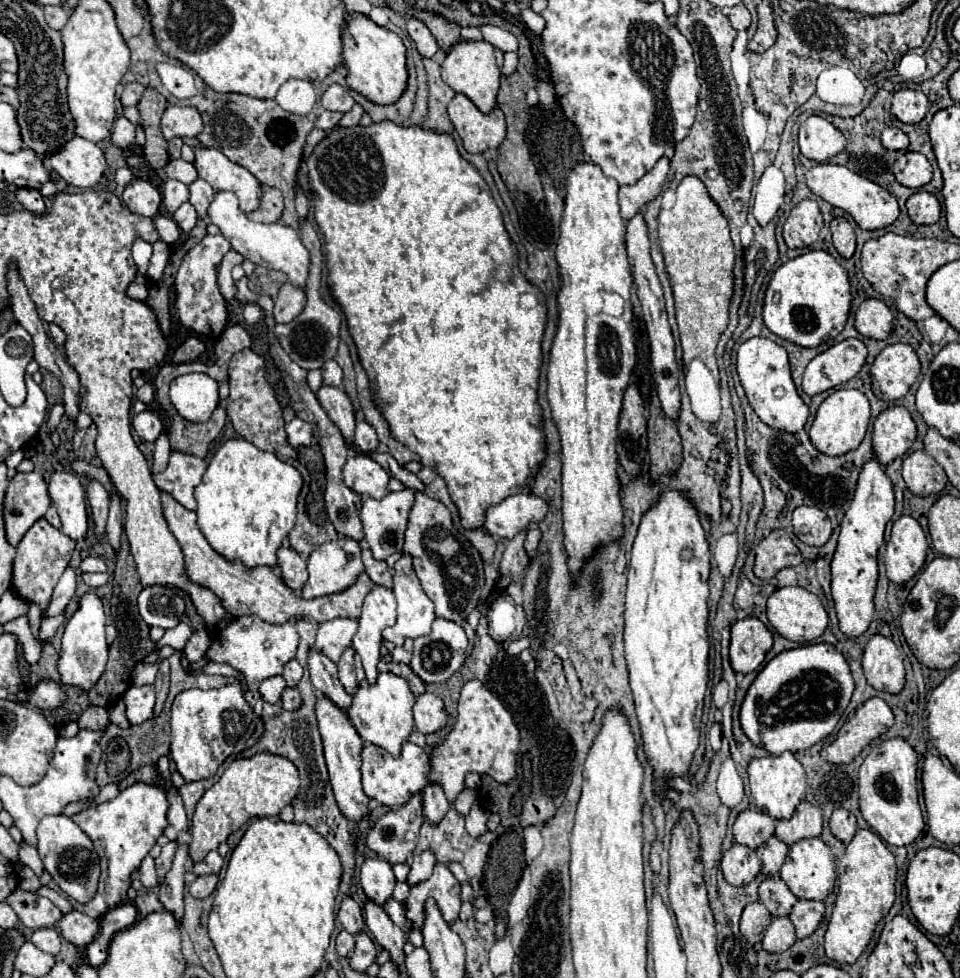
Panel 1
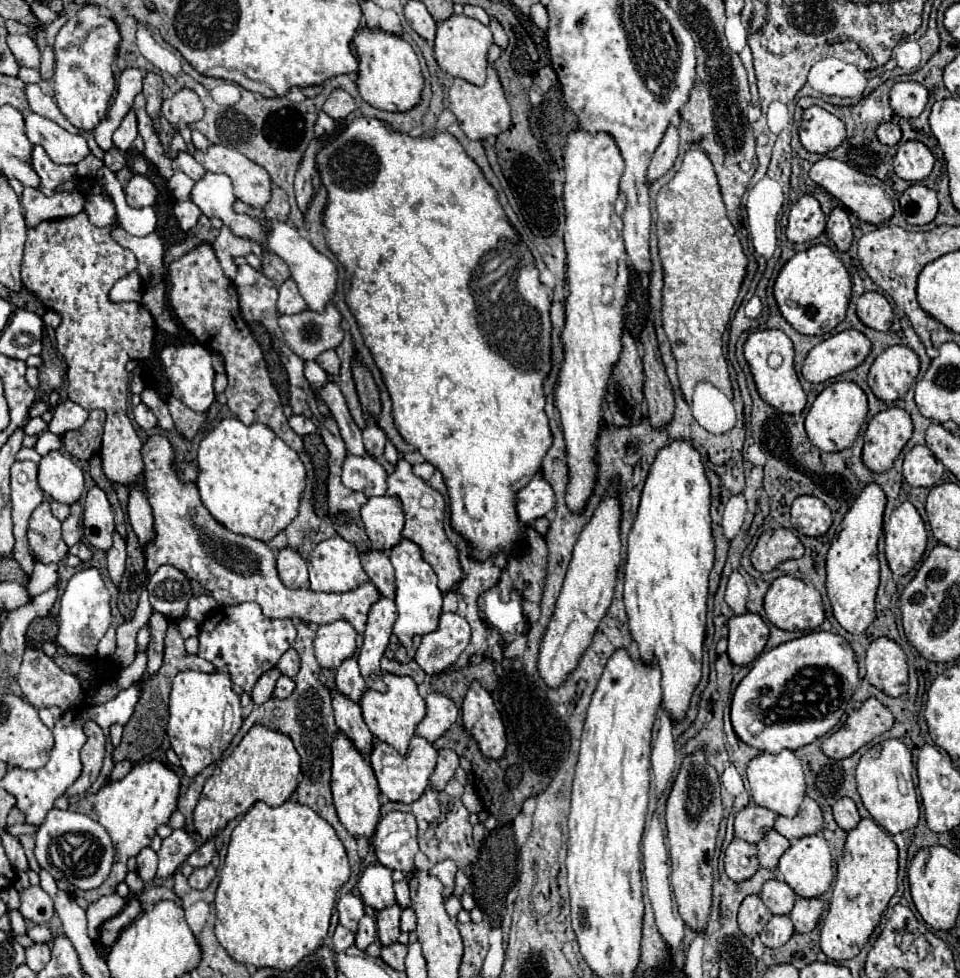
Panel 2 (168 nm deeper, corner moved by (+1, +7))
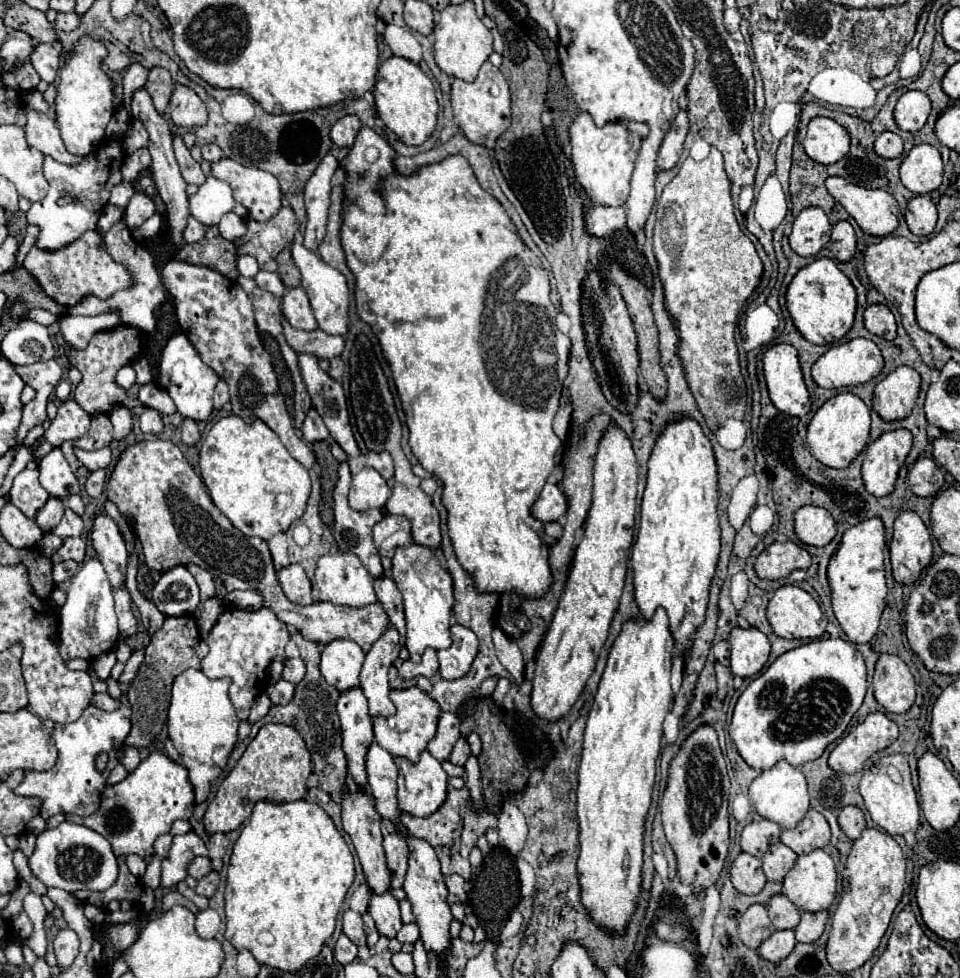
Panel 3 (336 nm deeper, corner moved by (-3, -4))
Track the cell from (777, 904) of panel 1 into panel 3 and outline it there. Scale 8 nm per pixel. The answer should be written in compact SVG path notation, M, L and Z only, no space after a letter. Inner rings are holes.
M775 894L767 904L767 912L775 930L795 928L801 918L801 910L785 894Z

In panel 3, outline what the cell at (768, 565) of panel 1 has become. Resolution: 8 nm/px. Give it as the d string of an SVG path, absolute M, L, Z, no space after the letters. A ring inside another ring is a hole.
M789 540L789 542L773 542L771 546L767 546L755 562L755 572L759 578L779 580L789 576L797 568L809 566L811 566L809 552L803 546Z

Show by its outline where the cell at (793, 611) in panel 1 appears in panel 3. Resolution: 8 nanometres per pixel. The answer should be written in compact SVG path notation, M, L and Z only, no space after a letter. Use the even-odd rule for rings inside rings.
M781 586L769 600L767 618L781 638L815 640L825 634L827 618L817 600L797 586Z

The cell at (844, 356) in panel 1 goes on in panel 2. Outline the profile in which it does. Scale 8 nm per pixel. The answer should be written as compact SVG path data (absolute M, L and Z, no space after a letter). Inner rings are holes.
M847 329L815 345L805 359L801 373L811 383L823 383L861 365L869 351L871 341L861 331Z

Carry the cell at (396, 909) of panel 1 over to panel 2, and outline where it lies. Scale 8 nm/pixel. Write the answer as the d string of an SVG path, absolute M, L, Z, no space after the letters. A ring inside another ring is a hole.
M407 907L407 909L403 909L403 913L401 913L401 931L409 933L409 931L413 931L413 929L415 929L415 911L413 911L411 907Z

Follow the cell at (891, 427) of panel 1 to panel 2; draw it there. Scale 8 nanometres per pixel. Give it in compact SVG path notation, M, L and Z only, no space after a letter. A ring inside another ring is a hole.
M885 409L877 413L865 431L863 463L873 473L885 473L899 457L913 433L911 417L905 409Z

